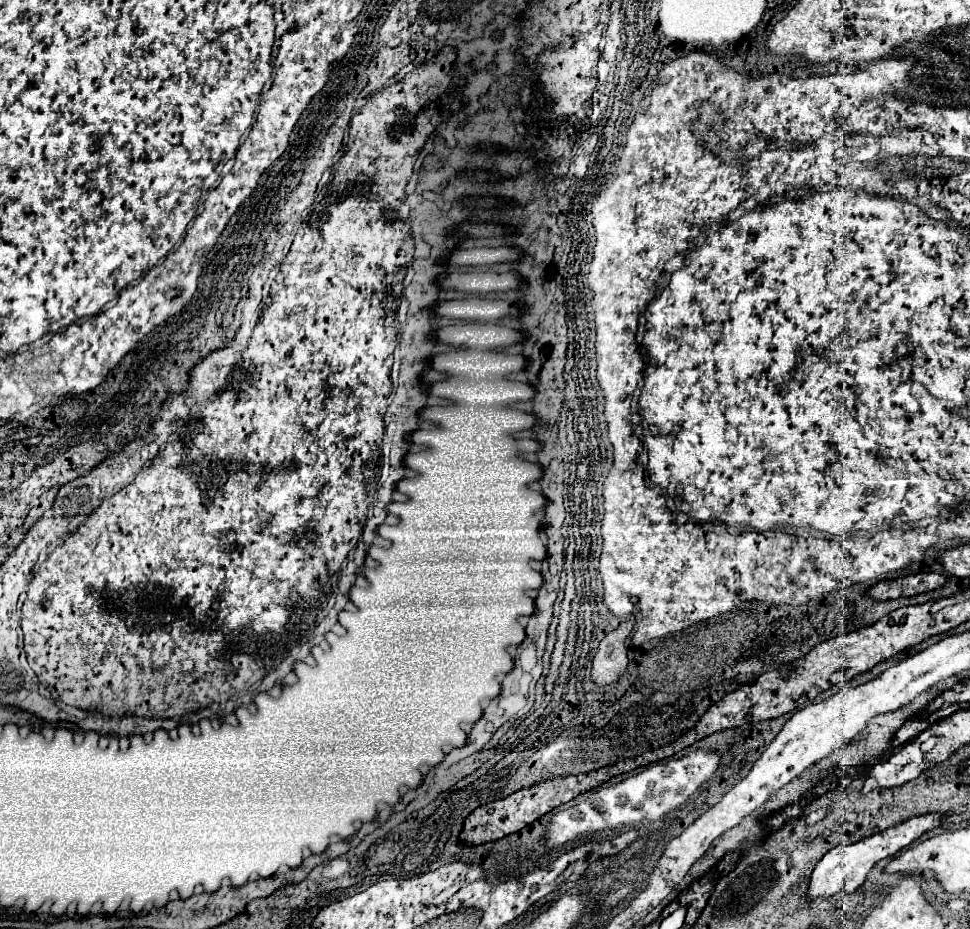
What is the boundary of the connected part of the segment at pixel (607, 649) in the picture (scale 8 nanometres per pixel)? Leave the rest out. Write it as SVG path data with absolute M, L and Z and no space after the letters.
M620 623L618 629L610 631L602 641L592 661L592 677L598 685L614 683L628 665L626 639L632 631L630 623Z

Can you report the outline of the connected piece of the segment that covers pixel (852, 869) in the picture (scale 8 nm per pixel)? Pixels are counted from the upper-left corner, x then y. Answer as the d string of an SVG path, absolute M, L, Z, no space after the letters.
M926 813L926 815L918 815L918 817L910 817L882 833L876 833L874 837L866 837L858 843L852 843L852 845L846 845L846 847L834 847L830 849L822 859L820 863L816 865L812 877L810 877L810 887L808 887L808 895L806 895L806 901L814 901L814 899L828 899L828 897L834 897L836 893L840 893L842 889L846 889L846 893L854 893L858 891L864 881L866 881L866 875L870 873L870 869L882 861L884 857L890 857L894 853L898 853L900 849L908 847L910 843L914 843L916 839L920 839L926 831L930 829L936 829L940 827L944 821L944 813Z

